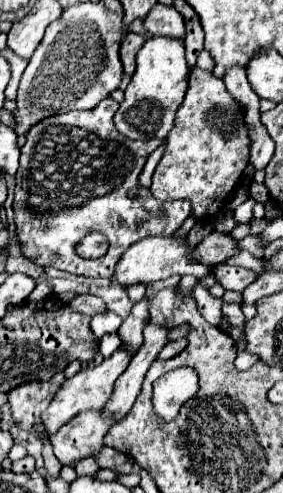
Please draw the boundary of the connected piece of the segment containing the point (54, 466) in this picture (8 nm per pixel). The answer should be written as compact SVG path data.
M41 436L41 437L39 437L39 439L44 444L44 448L42 451L42 455L44 458L44 467L51 477L58 477L62 466L61 466L60 462L58 462L58 459L55 457L55 455L53 453L52 445L51 445L48 437Z

